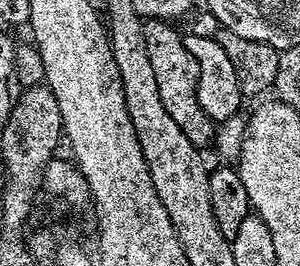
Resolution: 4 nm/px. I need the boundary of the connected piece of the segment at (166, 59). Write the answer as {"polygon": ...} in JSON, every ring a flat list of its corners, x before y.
{"polygon":[[148,19,143,25,145,34,145,50,149,50,149,62,153,62,153,75,157,78,157,90,161,94,161,102,165,102,165,110,173,114,173,122,181,126,181,130,196,146,212,143,216,135,216,125,207,116,199,101,199,63,189,54,183,45,183,36,170,23,162,19]]}

